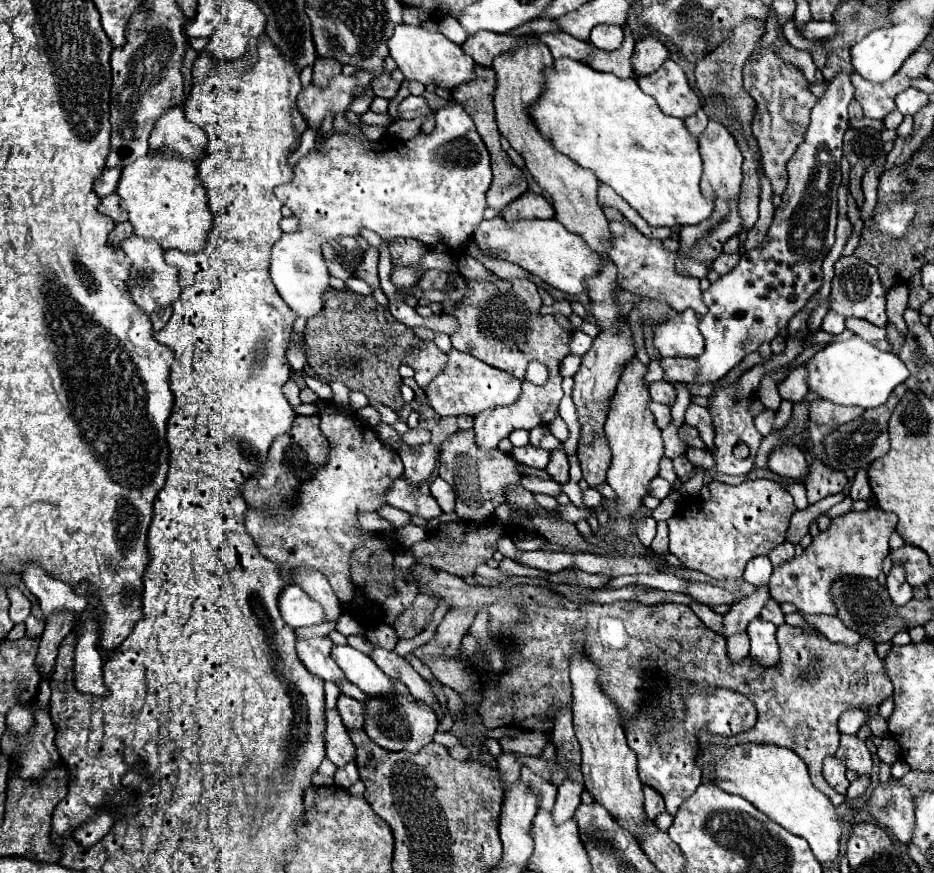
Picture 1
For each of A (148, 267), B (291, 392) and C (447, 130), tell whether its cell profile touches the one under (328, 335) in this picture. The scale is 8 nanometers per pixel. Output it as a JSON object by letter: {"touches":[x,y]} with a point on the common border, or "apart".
{"A":"apart","B":"apart","C":{"touches":[322,307]}}

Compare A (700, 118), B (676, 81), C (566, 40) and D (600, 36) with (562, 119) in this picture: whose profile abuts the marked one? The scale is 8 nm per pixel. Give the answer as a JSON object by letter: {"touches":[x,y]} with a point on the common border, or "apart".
{"A":{"touches":[688,131]},"B":{"touches":[655,101]},"C":{"touches":[570,57]},"D":"apart"}

